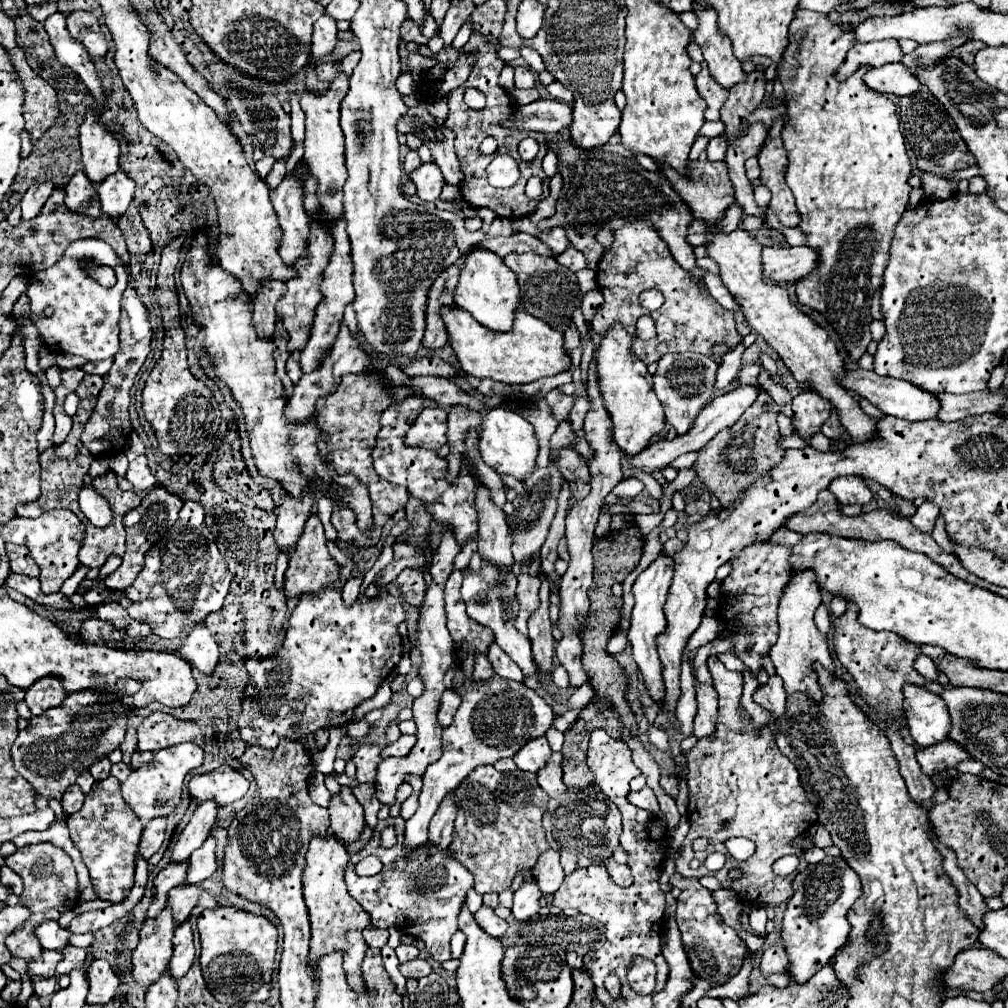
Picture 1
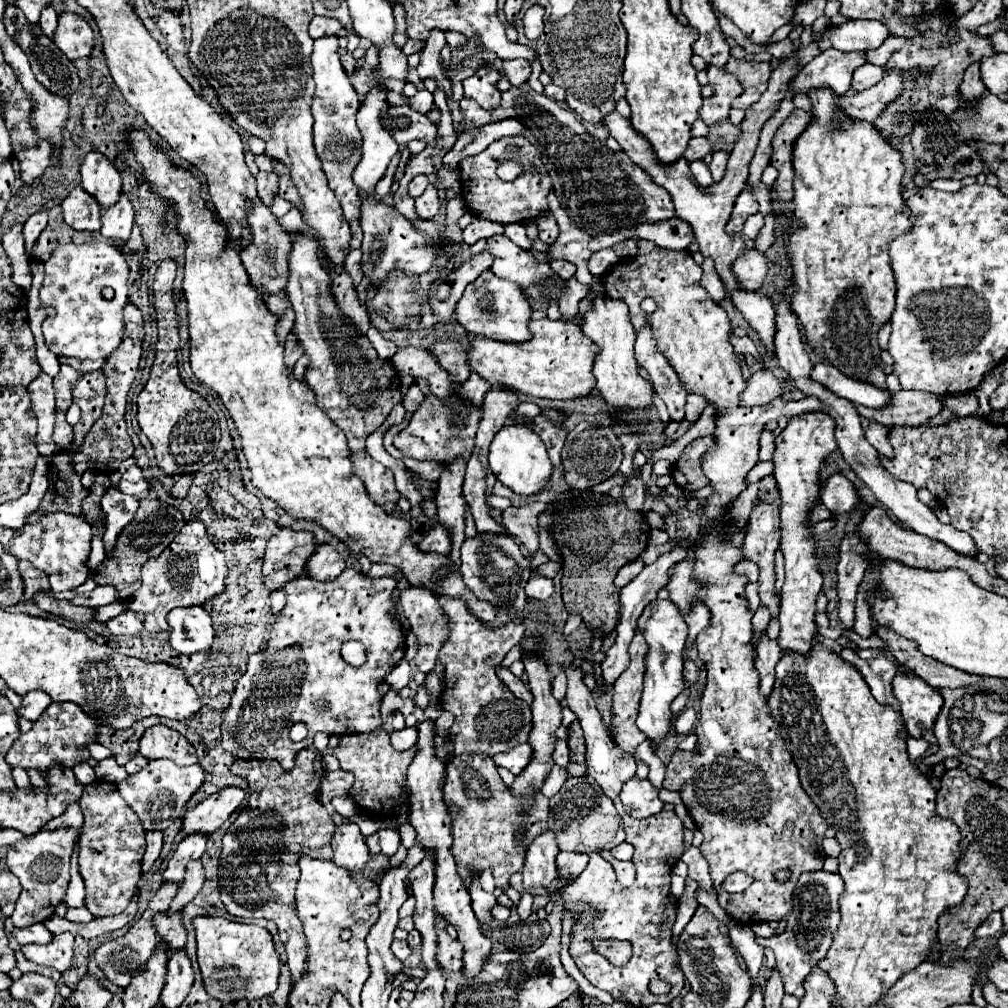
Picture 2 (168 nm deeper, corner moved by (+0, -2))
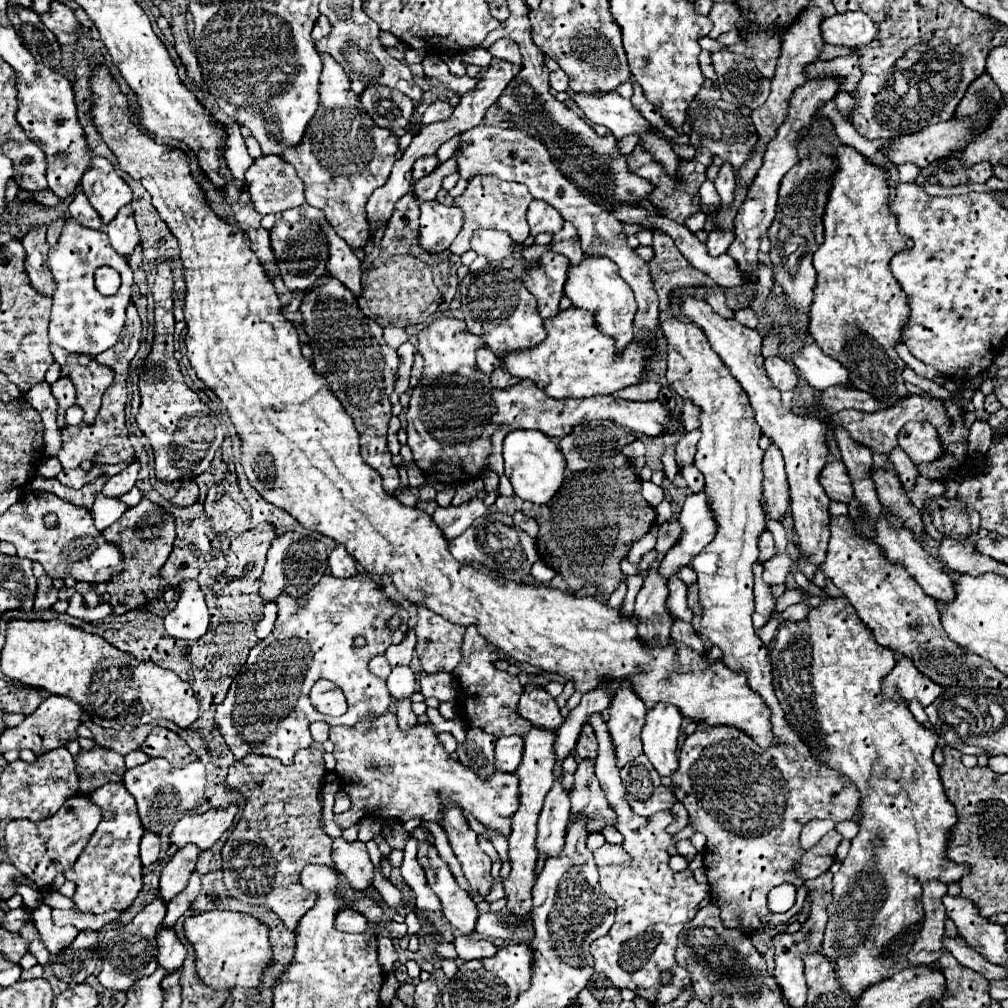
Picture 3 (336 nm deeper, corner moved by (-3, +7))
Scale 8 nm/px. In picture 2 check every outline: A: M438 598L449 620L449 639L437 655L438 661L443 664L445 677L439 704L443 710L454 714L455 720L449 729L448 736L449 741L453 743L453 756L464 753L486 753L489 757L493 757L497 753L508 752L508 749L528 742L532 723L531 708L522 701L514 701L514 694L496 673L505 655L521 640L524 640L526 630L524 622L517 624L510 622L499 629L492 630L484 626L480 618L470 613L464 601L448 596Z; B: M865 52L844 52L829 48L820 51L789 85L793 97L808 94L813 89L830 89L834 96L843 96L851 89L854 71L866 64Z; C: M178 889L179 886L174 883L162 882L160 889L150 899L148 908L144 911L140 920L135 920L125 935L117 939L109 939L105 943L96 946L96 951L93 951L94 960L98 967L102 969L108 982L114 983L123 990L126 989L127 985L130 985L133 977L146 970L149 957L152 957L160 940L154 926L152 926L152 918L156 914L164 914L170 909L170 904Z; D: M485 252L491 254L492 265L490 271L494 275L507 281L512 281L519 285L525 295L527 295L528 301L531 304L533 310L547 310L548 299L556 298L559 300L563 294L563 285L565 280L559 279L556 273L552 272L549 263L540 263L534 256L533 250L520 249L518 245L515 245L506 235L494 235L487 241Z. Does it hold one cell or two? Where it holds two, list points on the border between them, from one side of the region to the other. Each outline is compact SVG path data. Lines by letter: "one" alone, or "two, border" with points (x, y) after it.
A: one
B: one
C: one
D: one

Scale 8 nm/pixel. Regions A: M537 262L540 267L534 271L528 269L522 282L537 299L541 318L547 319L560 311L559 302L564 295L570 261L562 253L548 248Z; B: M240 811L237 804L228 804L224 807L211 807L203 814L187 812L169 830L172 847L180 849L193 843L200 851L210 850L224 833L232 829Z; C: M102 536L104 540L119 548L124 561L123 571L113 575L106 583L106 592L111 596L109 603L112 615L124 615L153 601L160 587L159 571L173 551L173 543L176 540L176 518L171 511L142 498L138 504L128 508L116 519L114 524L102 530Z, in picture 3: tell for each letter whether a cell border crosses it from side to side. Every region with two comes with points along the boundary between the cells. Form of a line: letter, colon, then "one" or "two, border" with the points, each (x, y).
A: one
B: one
C: one

